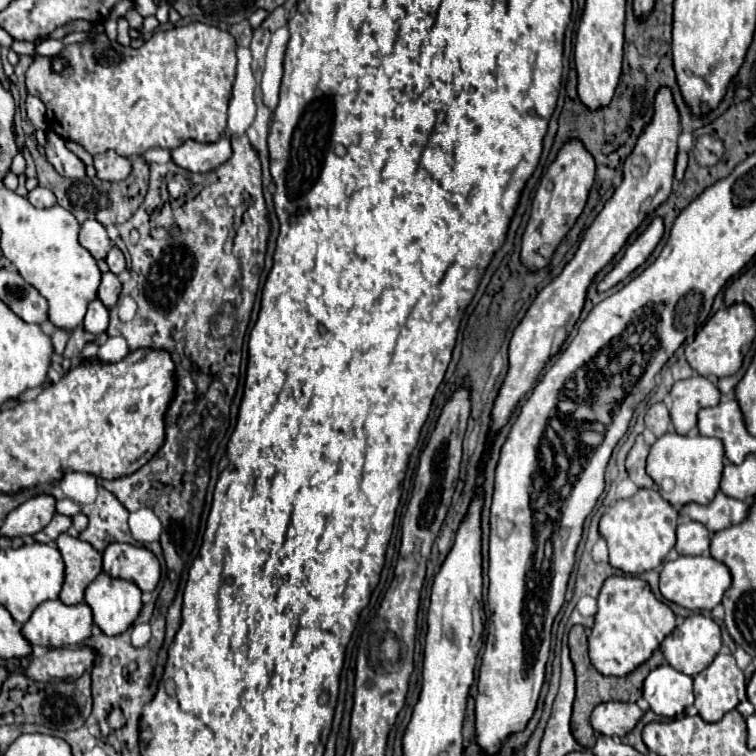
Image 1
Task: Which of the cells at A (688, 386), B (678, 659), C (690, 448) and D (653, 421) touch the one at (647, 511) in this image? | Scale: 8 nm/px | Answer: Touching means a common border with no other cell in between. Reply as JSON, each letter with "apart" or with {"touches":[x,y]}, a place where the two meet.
{"A":"apart","B":"apart","C":{"touches":[665,499]},"D":"apart"}

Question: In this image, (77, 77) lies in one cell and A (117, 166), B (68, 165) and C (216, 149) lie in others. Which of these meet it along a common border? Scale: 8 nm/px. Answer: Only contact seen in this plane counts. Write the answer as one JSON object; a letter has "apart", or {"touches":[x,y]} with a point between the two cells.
{"A":{"touches":[115,152]},"B":{"touches":[57,134]},"C":{"touches":[198,141]}}

